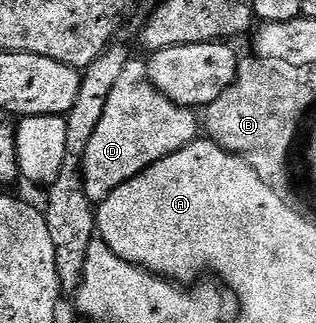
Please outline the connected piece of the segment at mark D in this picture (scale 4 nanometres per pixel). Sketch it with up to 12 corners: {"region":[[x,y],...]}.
{"region":[[130,60],[84,157],[99,204],[197,141],[195,109]]}

